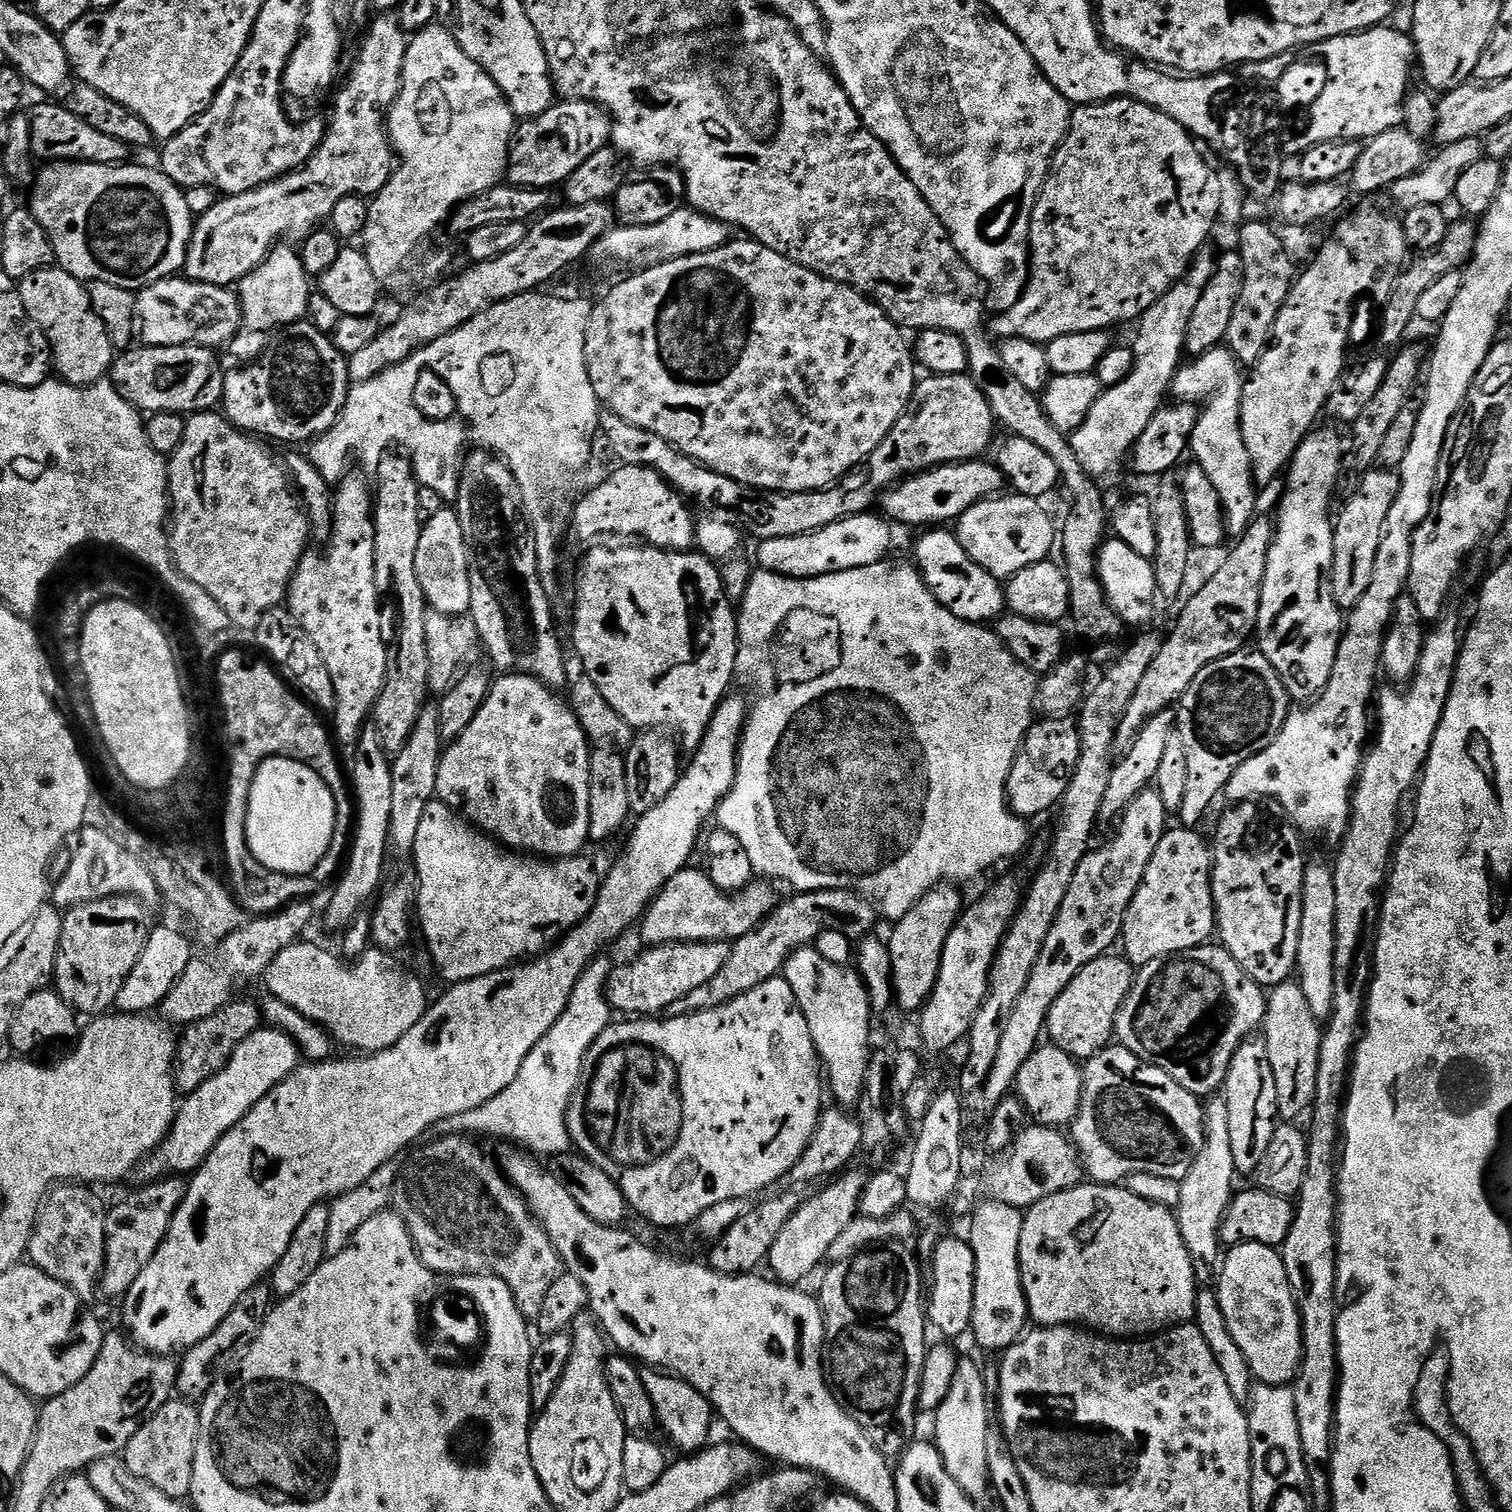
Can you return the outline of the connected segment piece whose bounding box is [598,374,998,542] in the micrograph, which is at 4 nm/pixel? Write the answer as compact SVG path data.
M931 374L925 375L923 379L917 383L916 392L912 396L912 405L909 407L908 411L902 414L902 418L898 418L898 422L894 422L894 430L890 430L890 434L886 434L886 438L882 438L882 442L878 442L876 449L869 454L866 461L866 469L868 468L868 488L863 488L860 485L860 472L853 470L848 472L841 478L841 480L836 481L831 488L819 488L818 490L810 490L809 492L764 492L760 488L748 488L742 482L734 482L734 478L726 478L726 474L718 474L714 470L710 470L704 464L699 464L694 458L690 458L686 454L682 454L676 447L669 442L666 438L662 438L658 434L650 434L648 430L642 430L642 426L634 426L626 422L625 419L618 417L618 415L607 410L601 411L599 418L599 433L601 437L606 438L608 446L611 452L618 458L617 461L620 464L626 464L630 466L646 466L650 470L658 470L658 474L663 480L667 480L668 485L674 491L679 492L685 500L691 502L697 509L708 508L709 513L712 514L732 514L728 512L736 512L735 519L738 521L739 527L743 529L745 533L748 532L752 536L757 536L757 541L764 541L768 539L776 538L796 538L799 535L810 535L814 534L815 531L820 531L824 527L832 526L834 523L842 522L844 519L854 518L856 515L862 515L867 513L869 509L873 506L874 501L877 499L878 494L883 493L885 490L897 485L901 480L909 477L916 476L919 472L929 472L931 468L940 468L944 464L960 464L963 460L979 460L985 455L984 451L988 447L991 449L993 447L992 439L996 436L996 428L998 429L998 421L995 414L991 410L990 402L986 402L986 394L982 394L982 390L977 386L975 382L972 381L971 375L961 374L958 376L933 376Z

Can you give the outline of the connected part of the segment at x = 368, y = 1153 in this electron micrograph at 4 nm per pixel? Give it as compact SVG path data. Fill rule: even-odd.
M735 694L724 697L722 703L716 708L714 718L710 722L702 742L696 747L695 752L691 753L689 760L692 761L689 764L687 761L686 767L681 771L674 790L670 790L670 794L666 794L666 798L662 798L662 802L658 802L658 806L654 806L654 810L646 810L646 814L639 816L635 821L636 825L634 825L635 823L631 825L631 828L633 827L632 833L628 836L628 845L624 848L624 856L617 858L616 865L609 870L608 876L606 872L600 885L600 894L582 923L576 925L569 932L563 933L557 943L551 945L543 954L529 959L527 962L517 962L510 968L503 968L473 980L464 980L461 984L452 984L449 987L449 992L437 1004L435 1001L429 1007L424 1017L414 1026L414 1030L406 1030L406 1034L402 1034L402 1038L398 1038L398 1042L392 1048L361 1055L359 1057L361 1060L329 1058L323 1062L301 1063L296 1071L290 1073L274 1090L270 1090L270 1094L266 1094L266 1098L259 1100L220 1139L218 1146L214 1146L212 1153L204 1160L204 1165L191 1173L186 1184L184 1197L177 1206L176 1213L172 1216L162 1246L158 1246L154 1258L150 1258L146 1270L142 1270L142 1274L138 1274L138 1282L134 1282L134 1286L130 1286L128 1293L122 1297L125 1328L123 1328L123 1331L127 1333L137 1348L145 1352L151 1352L154 1356L171 1357L173 1354L187 1352L189 1348L194 1347L198 1342L202 1342L202 1338L206 1338L206 1334L214 1334L218 1322L222 1322L222 1318L226 1318L226 1314L230 1314L230 1310L234 1310L238 1298L242 1298L242 1294L246 1294L246 1290L250 1290L250 1286L261 1283L265 1277L275 1270L279 1259L282 1258L290 1244L291 1235L294 1234L294 1230L298 1229L299 1223L302 1222L302 1218L306 1217L308 1210L331 1201L335 1197L340 1197L348 1191L354 1190L355 1187L362 1186L380 1166L390 1162L399 1152L409 1149L407 1147L411 1147L424 1130L430 1130L430 1126L434 1125L434 1122L458 1114L466 1114L470 1110L490 1102L495 1096L502 1094L502 1090L506 1090L506 1086L510 1086L510 1082L514 1082L514 1078L518 1078L518 1070L522 1066L523 1060L530 1054L530 1050L533 1050L534 1046L541 1042L547 1031L558 1022L558 1018L561 1018L562 1012L566 1010L567 1003L570 1002L571 994L574 993L575 984L582 978L587 965L605 951L604 944L618 939L632 923L633 927L643 917L648 905L656 899L656 895L664 889L666 882L670 882L670 878L674 878L674 874L678 874L684 868L689 867L691 860L688 859L691 858L692 851L696 848L696 839L699 838L704 823L708 819L710 821L713 819L716 809L724 800L724 795L734 786L736 759L740 757L740 738L749 711L749 701L744 701L742 697L735 696Z

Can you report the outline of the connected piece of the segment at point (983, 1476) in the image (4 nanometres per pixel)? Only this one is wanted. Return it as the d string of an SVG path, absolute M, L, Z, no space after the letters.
M961 1359L956 1365L950 1394L946 1394L946 1402L942 1402L942 1406L938 1406L934 1414L934 1443L946 1466L946 1474L950 1474L954 1482L958 1482L958 1486L973 1502L981 1502L980 1500L989 1499L990 1496L992 1479L990 1462L986 1462L986 1434L990 1427L988 1400L990 1393L986 1390L984 1368L972 1360Z

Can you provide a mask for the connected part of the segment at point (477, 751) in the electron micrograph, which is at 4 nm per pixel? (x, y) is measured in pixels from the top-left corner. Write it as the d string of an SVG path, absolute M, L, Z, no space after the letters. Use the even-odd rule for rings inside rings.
M504 674L488 689L488 697L482 702L478 714L474 714L474 722L462 730L462 734L451 741L443 749L440 765L438 766L438 786L436 795L442 803L447 804L459 812L469 824L479 831L495 838L501 845L515 850L520 854L531 854L536 858L567 858L575 856L581 851L583 844L589 843L588 831L590 830L590 741L578 718L575 716L571 704L562 695L557 694L548 685L533 676L519 674Z

